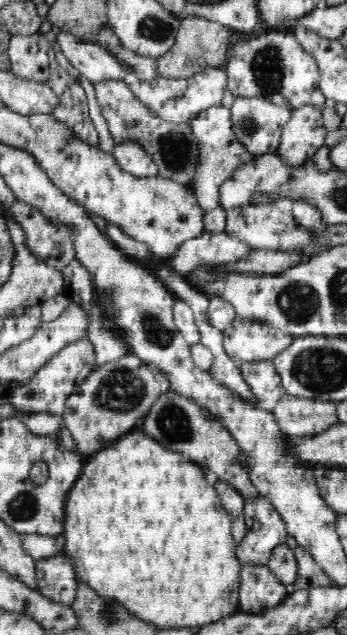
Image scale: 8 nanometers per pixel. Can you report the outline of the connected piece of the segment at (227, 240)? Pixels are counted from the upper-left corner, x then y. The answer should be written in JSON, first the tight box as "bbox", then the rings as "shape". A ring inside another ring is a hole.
{"bbox":[168,230,253,275],"shape":[[[204,230],[197,238],[183,242],[168,261],[177,273],[185,275],[203,264],[224,266],[227,262],[239,262],[253,250],[253,246],[225,231],[212,233]]]}

